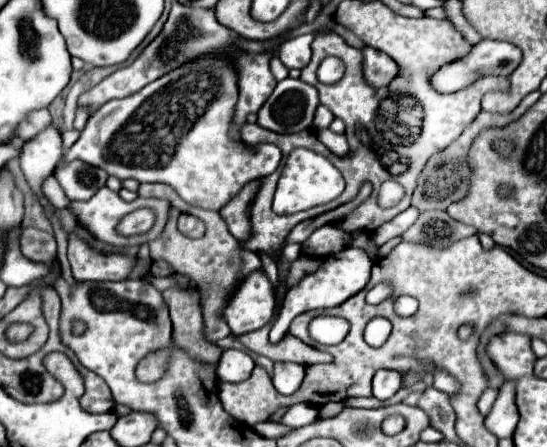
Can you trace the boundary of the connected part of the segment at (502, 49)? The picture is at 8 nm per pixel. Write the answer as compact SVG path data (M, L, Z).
M482 40L472 52L460 62L442 66L434 76L432 84L440 92L456 92L482 76L508 76L520 64L520 48L510 42Z

